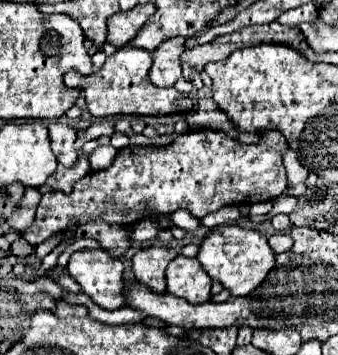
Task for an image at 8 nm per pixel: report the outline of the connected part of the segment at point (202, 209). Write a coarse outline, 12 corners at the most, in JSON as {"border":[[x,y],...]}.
{"border":[[224,131],[128,145],[70,193],[44,193],[23,238],[272,201],[288,141]]}

